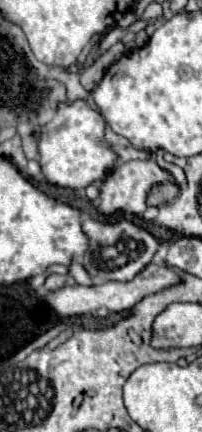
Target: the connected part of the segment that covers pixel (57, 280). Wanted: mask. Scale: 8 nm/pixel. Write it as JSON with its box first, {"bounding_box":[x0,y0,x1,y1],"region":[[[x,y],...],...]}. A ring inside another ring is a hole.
{"bounding_box":[45,274,75,290],"region":[[[49,274],[45,280],[47,290],[57,290],[61,286],[71,286],[71,284],[75,284],[75,280],[69,274]]]}

